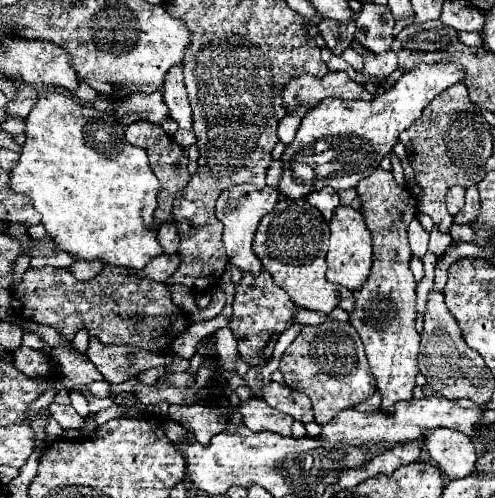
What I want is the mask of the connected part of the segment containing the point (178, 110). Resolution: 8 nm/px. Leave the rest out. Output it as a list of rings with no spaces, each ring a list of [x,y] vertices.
[[[174,64],[168,70],[162,94],[164,94],[164,104],[168,106],[168,114],[180,124],[180,128],[192,130],[192,110],[182,80],[182,64]]]

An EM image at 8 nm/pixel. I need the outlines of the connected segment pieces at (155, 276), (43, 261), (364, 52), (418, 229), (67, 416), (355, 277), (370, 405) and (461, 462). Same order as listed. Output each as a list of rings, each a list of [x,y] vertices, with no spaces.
[[[176,252],[176,254],[162,254],[158,258],[154,258],[144,270],[140,272],[132,272],[136,276],[148,276],[156,282],[164,282],[168,276],[172,276],[176,272],[176,268],[180,266],[180,260],[182,256]]]
[[[59,251],[56,255],[51,257],[33,257],[30,260],[30,267],[40,268],[43,266],[53,266],[57,268],[69,268],[74,262],[75,258],[72,258],[70,254]]]
[[[356,40],[352,41],[351,47],[358,52],[360,56],[364,56],[364,68],[360,70],[360,74],[370,74],[370,76],[384,78],[397,68],[398,60],[393,51],[389,51],[385,55],[376,54],[367,48],[364,48]]]
[[[414,220],[408,228],[408,238],[410,238],[410,246],[412,246],[412,254],[422,258],[428,250],[428,232],[420,226],[418,220]]]
[[[52,402],[52,404],[48,406],[48,410],[50,410],[52,418],[54,418],[64,430],[80,430],[80,426],[84,424],[84,418],[82,418],[70,404],[64,406],[64,404]]]
[[[338,206],[330,222],[330,250],[328,250],[326,280],[358,290],[370,276],[372,268],[372,236],[364,224],[364,216],[350,206]]]
[[[376,392],[376,394],[372,394],[368,400],[364,400],[364,402],[360,402],[360,404],[354,404],[352,408],[358,410],[358,412],[374,412],[378,406],[380,406],[380,394]]]
[[[444,428],[424,434],[428,454],[450,478],[464,478],[476,472],[476,450],[468,436]]]

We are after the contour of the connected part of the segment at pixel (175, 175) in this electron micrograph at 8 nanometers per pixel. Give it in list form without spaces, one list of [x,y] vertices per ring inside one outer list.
[[[132,122],[132,126],[126,126],[126,138],[130,144],[142,146],[148,152],[150,164],[154,174],[160,180],[160,192],[158,192],[158,208],[156,208],[156,226],[162,226],[164,222],[172,222],[172,202],[184,194],[186,184],[190,182],[190,174],[188,174],[188,160],[182,154],[180,144],[162,130],[160,124],[152,124],[152,122]]]

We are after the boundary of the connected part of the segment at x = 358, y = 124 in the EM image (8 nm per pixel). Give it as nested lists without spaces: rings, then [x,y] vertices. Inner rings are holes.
[[[460,62],[418,64],[372,102],[340,98],[322,100],[302,118],[292,144],[286,146],[282,154],[284,172],[276,190],[286,198],[298,200],[324,186],[332,186],[334,190],[354,188],[380,166],[380,160],[386,154],[392,152],[398,134],[420,118],[424,106],[452,84],[464,82],[464,76],[466,70]],[[308,164],[314,166],[316,172],[308,172]]]

